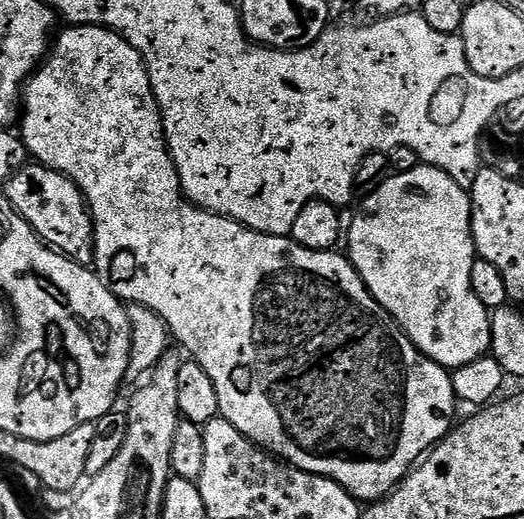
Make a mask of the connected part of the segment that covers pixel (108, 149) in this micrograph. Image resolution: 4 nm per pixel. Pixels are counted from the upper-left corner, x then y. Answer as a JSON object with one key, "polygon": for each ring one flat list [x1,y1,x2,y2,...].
{"polygon":[[71,25,63,34,54,38,53,44,43,59,42,65,27,80,21,102,21,136,28,154,38,164,64,173,79,184,83,198,91,212,95,228,94,270,107,284,115,296,124,303,148,305,161,315,172,338,188,349,190,356,213,379,217,387,219,416,224,417,241,435,254,441,261,449,270,451,296,469,336,481,346,493,360,503,382,501,397,488,400,481,412,472,413,466,451,432,456,424,455,405,457,398,451,382,452,374,431,361,404,335,399,324,373,299,365,287,361,275,351,266,350,260,339,251,309,251,301,247,290,236,274,237,246,229,239,221,209,213,191,204,183,195,183,188,175,170,171,153,167,150,167,138,163,135,163,116,155,102,151,80,143,62,143,56,119,33,102,25]]}

